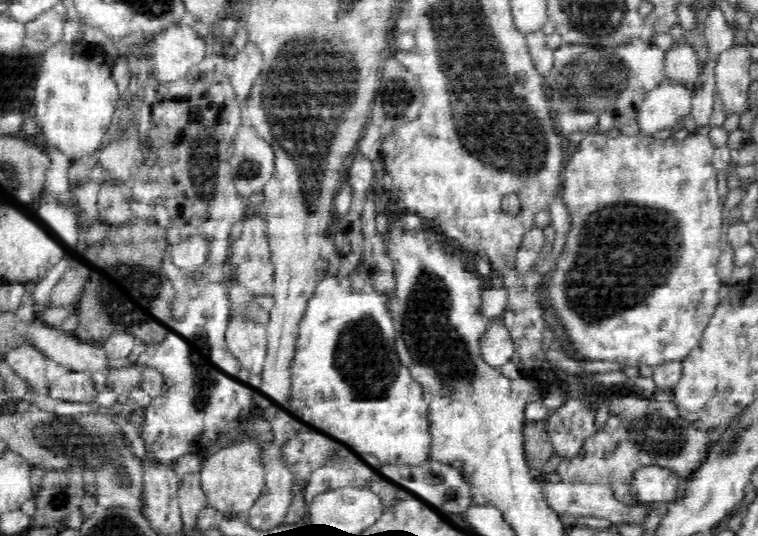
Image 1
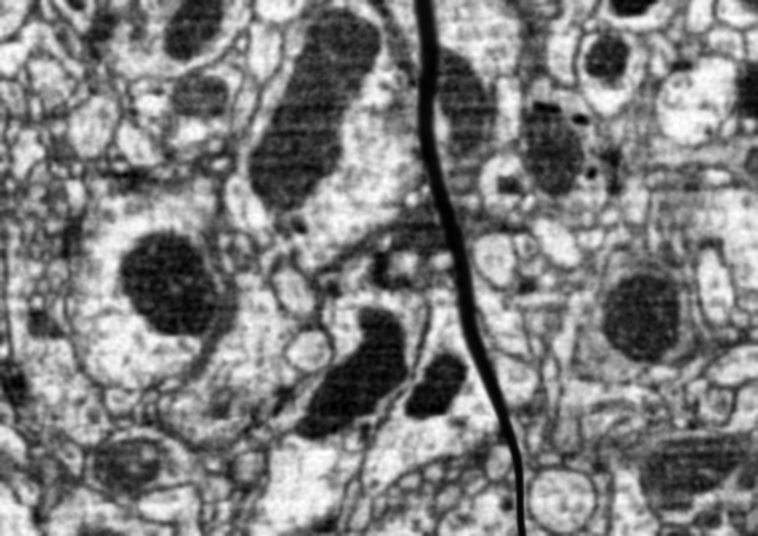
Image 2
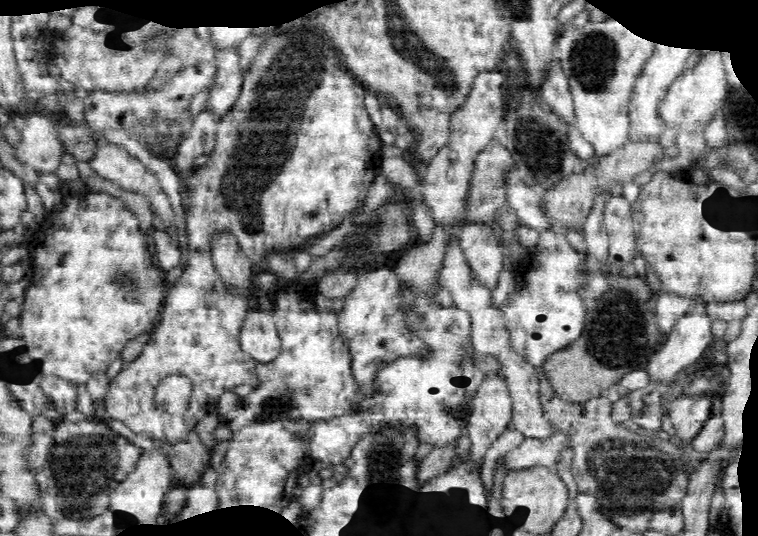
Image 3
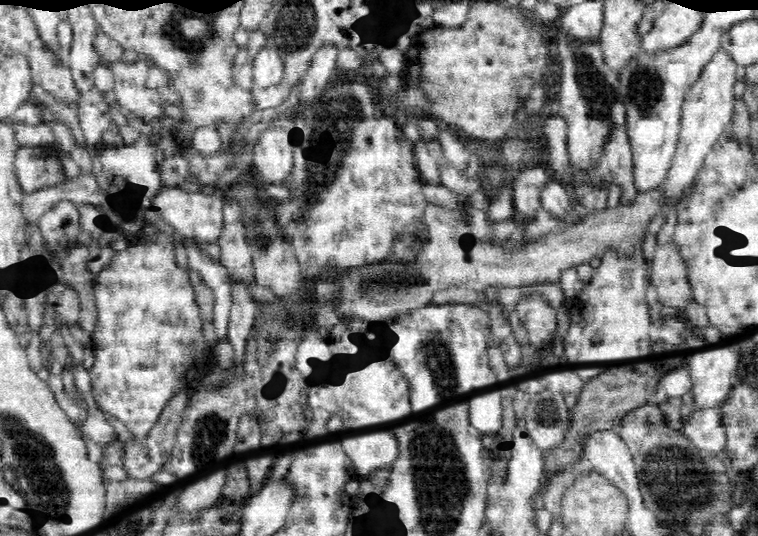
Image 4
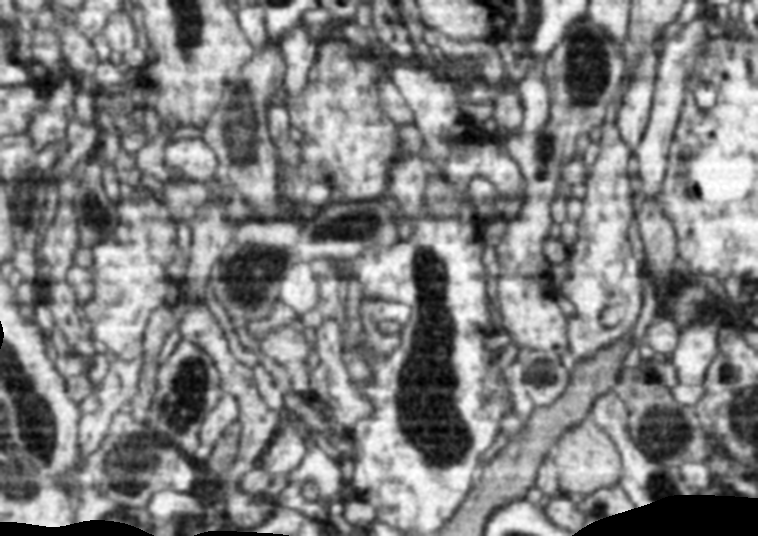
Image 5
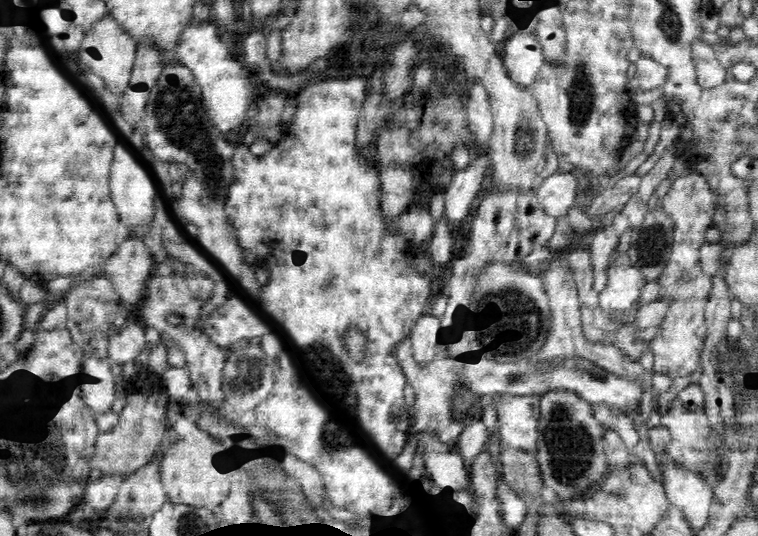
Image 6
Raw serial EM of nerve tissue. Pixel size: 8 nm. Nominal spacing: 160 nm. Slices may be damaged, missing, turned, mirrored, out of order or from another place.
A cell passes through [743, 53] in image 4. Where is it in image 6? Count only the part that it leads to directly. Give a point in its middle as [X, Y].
[53, 20]

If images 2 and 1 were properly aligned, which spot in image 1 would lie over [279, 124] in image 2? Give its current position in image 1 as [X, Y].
[511, 100]

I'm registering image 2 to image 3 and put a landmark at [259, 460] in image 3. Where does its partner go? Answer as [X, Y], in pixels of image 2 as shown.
[311, 466]

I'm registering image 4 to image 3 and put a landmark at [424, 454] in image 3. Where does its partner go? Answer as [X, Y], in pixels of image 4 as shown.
[478, 472]

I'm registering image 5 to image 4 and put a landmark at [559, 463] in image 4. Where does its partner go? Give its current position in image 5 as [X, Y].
[552, 423]

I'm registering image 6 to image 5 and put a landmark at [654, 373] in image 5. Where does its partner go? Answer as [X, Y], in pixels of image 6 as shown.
[128, 387]

